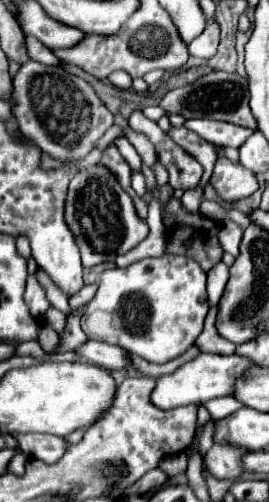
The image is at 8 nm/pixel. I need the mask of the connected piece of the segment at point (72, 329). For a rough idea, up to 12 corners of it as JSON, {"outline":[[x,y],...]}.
{"outline":[[81,310],[67,318],[59,352],[77,350],[87,336],[79,326]]}

